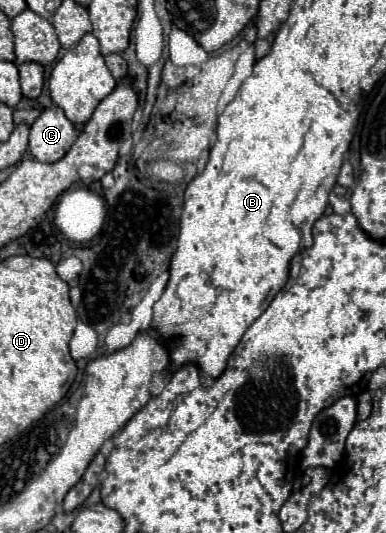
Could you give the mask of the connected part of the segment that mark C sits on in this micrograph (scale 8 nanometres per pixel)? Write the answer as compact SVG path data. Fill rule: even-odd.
M59 106L47 108L33 124L29 134L29 152L39 162L57 162L77 140L75 126L65 118Z

